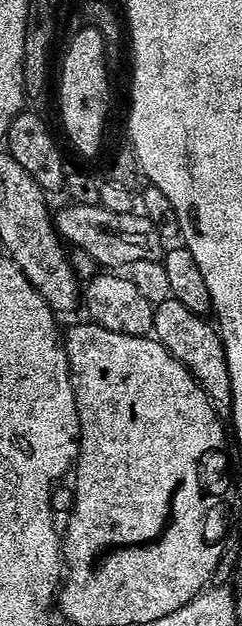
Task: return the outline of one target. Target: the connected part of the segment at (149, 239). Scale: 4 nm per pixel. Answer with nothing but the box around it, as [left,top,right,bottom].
[53,202,165,268]

